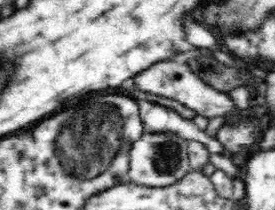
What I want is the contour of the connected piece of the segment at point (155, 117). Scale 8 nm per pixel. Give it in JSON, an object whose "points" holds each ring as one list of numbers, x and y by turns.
{"points":[[147,100,137,102,144,133,176,133,179,137,204,143,210,153,221,154,223,152,224,145,197,128,193,120,183,119,173,109,157,102]]}

